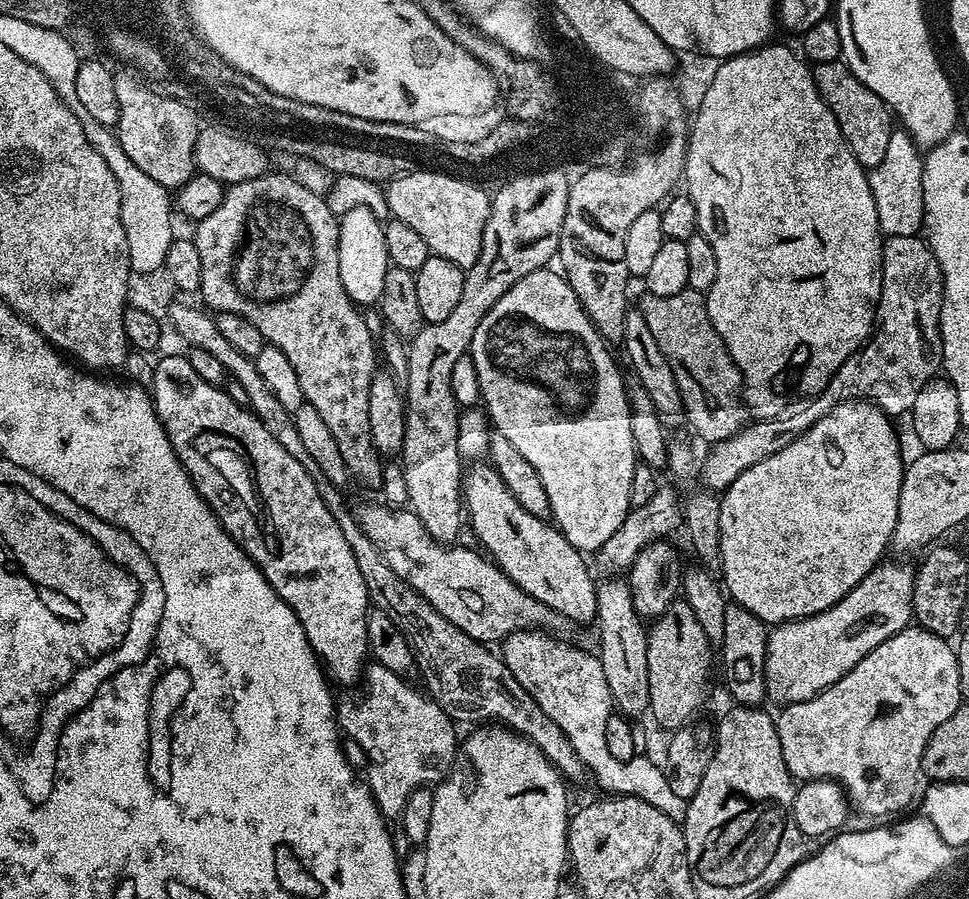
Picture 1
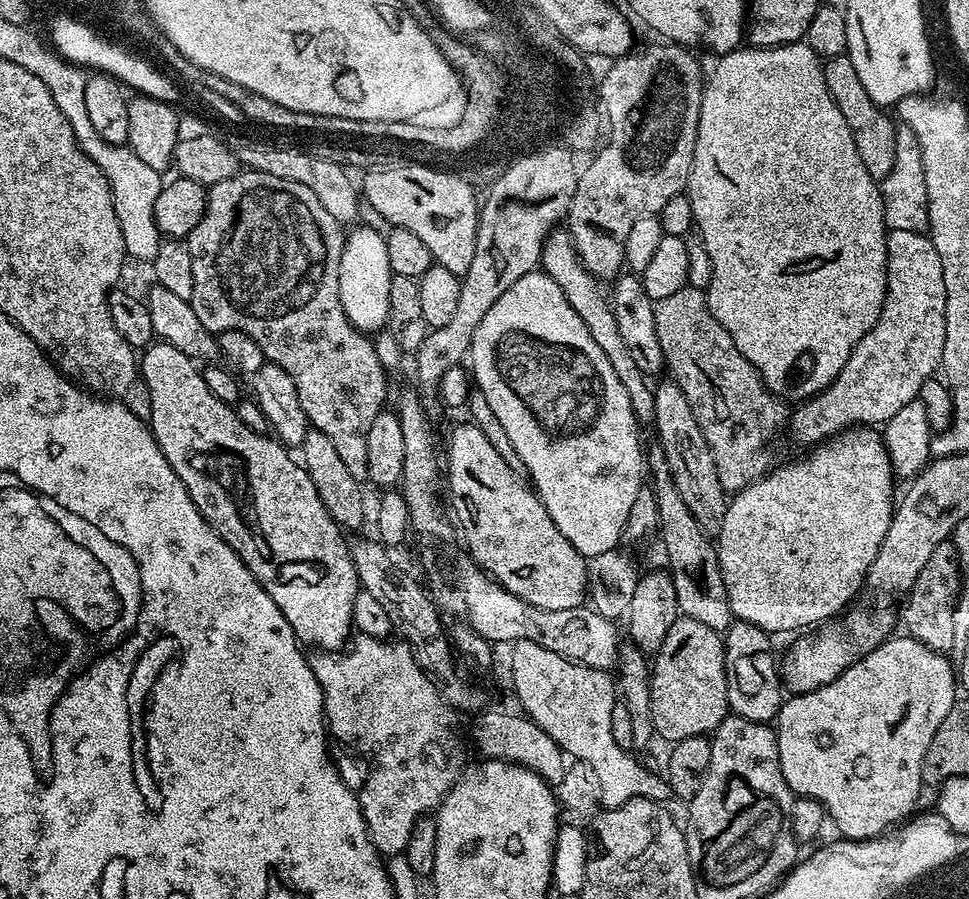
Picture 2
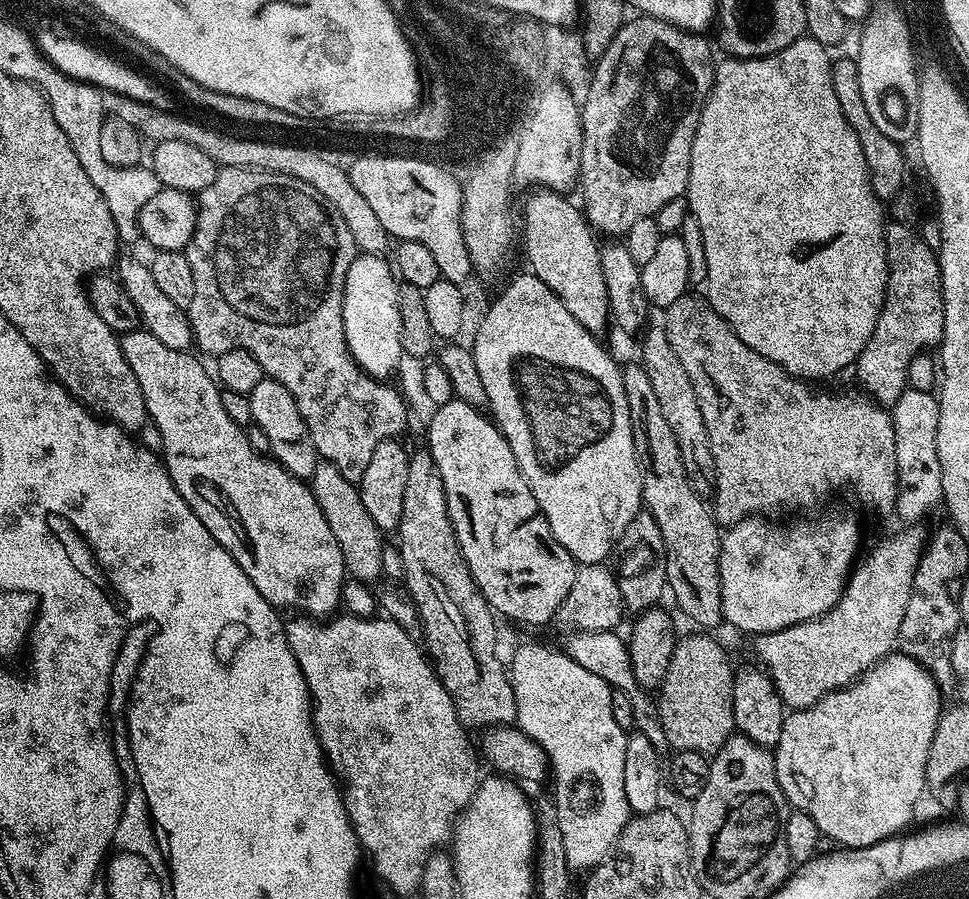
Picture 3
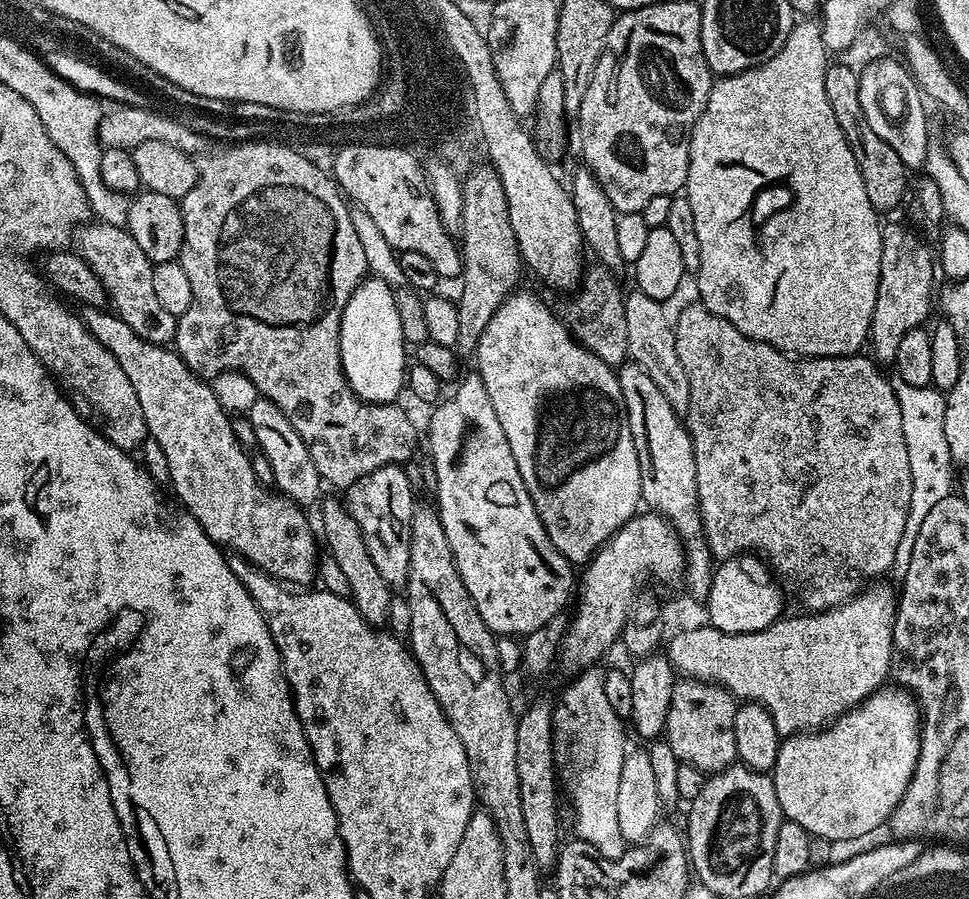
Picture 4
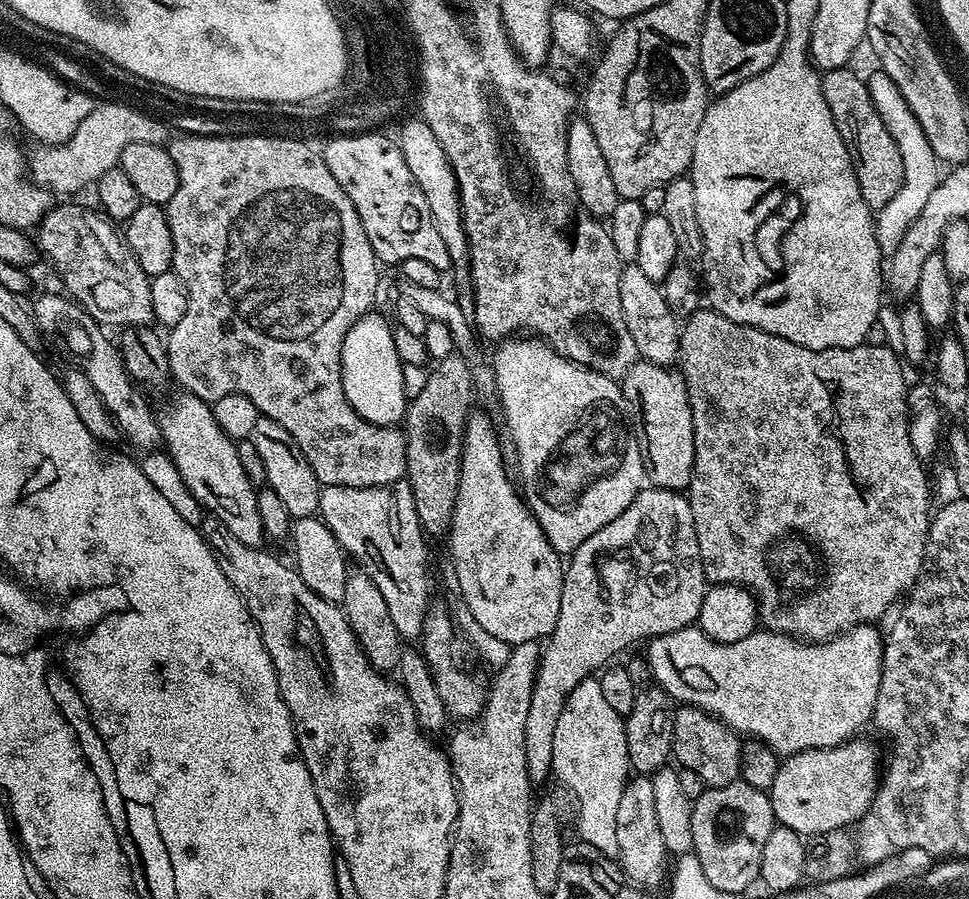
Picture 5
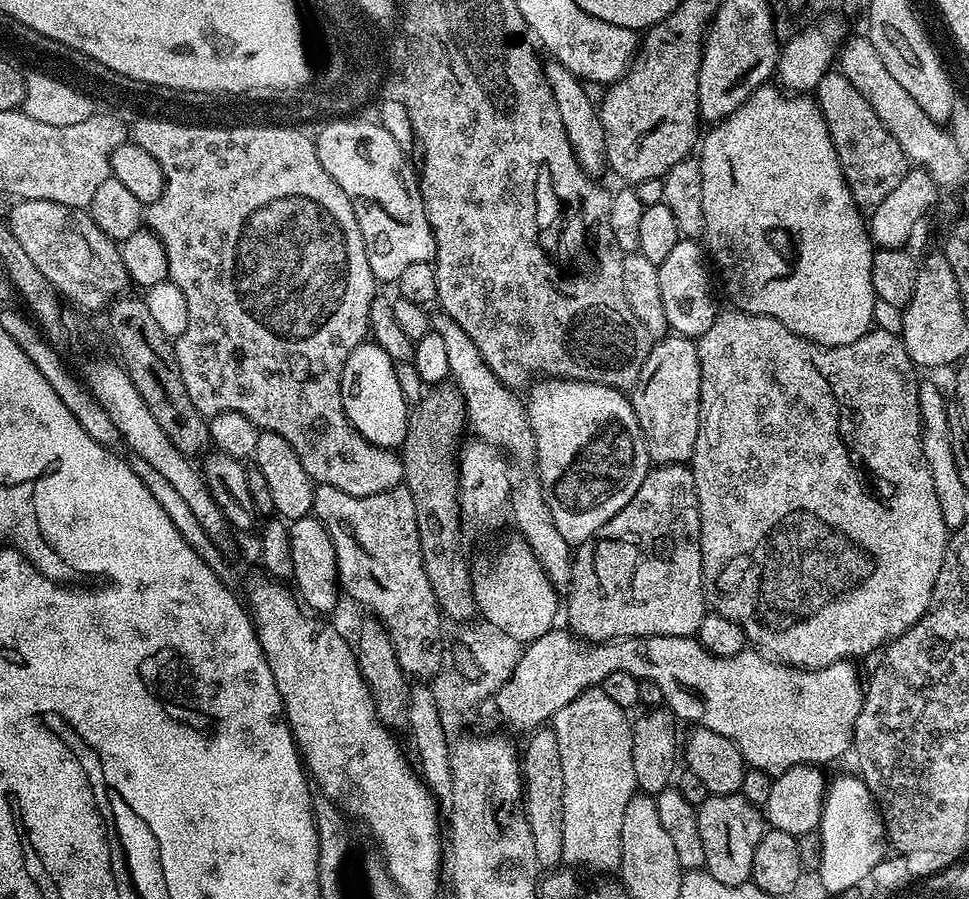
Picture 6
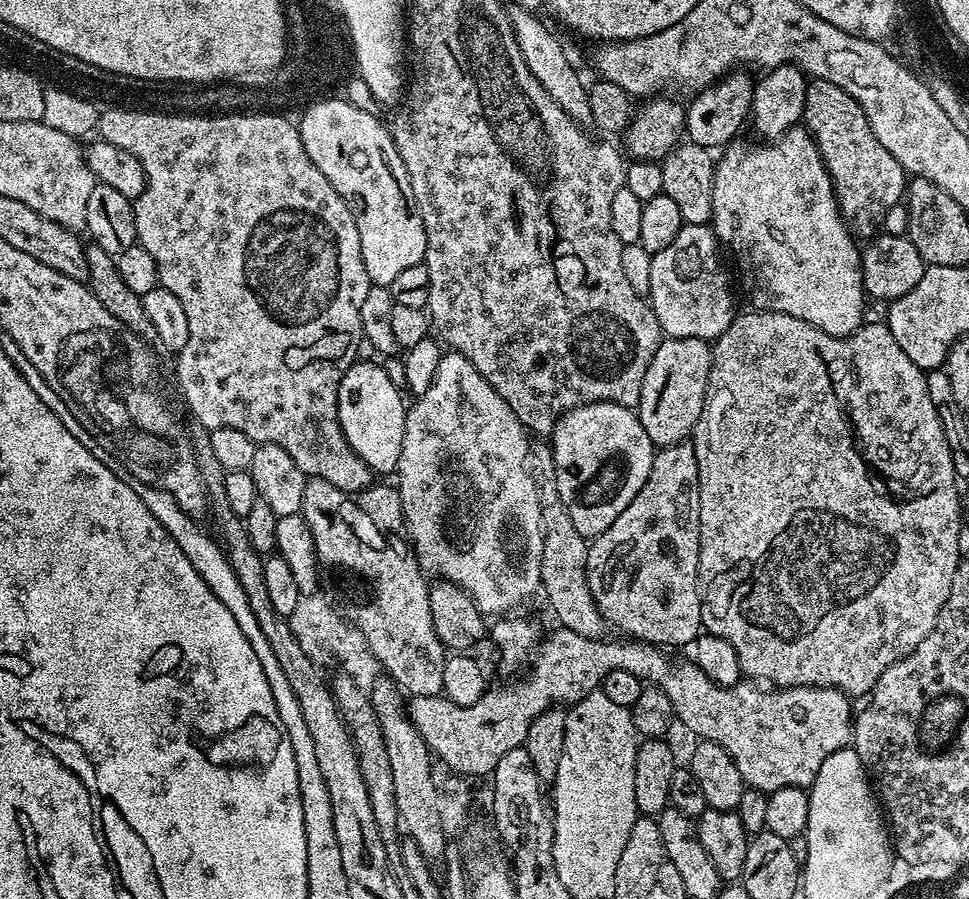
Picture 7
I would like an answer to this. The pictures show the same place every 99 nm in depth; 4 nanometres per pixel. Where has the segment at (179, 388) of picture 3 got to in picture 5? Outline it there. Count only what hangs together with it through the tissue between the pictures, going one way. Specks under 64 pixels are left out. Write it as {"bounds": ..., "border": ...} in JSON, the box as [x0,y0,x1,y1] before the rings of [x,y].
{"bounds":[158,390,265,545],"border":[[[180,390],[177,393],[177,396],[169,404],[158,408],[160,438],[167,455],[171,456],[174,466],[178,466],[178,470],[182,474],[182,482],[207,515],[216,516],[218,522],[222,522],[222,526],[226,526],[226,530],[230,530],[230,534],[234,534],[234,538],[238,538],[238,542],[259,545],[265,539],[265,535],[256,501],[257,489],[252,486],[250,479],[246,478],[246,473],[242,470],[236,449],[237,441],[232,440],[224,433],[222,426],[218,426],[212,413],[212,405],[189,392]]]}

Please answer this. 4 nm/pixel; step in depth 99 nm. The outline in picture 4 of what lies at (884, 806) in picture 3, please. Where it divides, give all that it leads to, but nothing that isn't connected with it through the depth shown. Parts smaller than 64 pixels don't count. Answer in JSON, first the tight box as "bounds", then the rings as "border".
{"bounds":[770,686,920,841],"border":[[[885,686],[880,688],[872,696],[866,697],[861,704],[851,708],[849,712],[845,712],[844,715],[833,720],[832,723],[827,725],[823,730],[798,732],[794,736],[781,739],[777,761],[774,762],[770,775],[774,790],[778,794],[780,808],[784,811],[785,817],[794,822],[798,822],[798,826],[802,826],[806,829],[809,836],[821,836],[831,841],[858,838],[859,836],[871,837],[875,828],[883,829],[885,825],[887,825],[889,818],[891,818],[892,811],[898,806],[902,794],[906,792],[906,786],[914,774],[914,766],[918,760],[918,754],[920,753],[920,717],[920,705],[911,692],[899,686]]]}

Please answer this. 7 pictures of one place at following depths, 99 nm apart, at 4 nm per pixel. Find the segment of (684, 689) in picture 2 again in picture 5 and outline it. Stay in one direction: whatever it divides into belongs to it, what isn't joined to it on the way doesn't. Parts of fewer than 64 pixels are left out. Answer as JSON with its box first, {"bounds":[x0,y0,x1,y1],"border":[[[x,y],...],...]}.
{"bounds":[672,706,742,788],"border":[[[691,706],[677,707],[674,718],[672,755],[683,770],[694,770],[702,778],[705,788],[717,788],[741,779],[740,750],[742,740],[738,733],[728,728],[723,720]]]}

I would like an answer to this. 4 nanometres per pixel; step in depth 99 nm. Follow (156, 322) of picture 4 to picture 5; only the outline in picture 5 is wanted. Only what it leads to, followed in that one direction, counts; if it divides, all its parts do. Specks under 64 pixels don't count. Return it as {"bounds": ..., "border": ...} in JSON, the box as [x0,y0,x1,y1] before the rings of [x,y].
{"bounds":[38,204,155,329],"border":[[[60,204],[49,207],[44,219],[38,225],[38,248],[50,263],[56,267],[60,280],[64,283],[63,291],[101,326],[120,324],[121,329],[146,328],[155,321],[154,306],[150,306],[150,278],[138,266],[138,258],[130,250],[121,229],[95,207],[83,208],[80,204]]]}

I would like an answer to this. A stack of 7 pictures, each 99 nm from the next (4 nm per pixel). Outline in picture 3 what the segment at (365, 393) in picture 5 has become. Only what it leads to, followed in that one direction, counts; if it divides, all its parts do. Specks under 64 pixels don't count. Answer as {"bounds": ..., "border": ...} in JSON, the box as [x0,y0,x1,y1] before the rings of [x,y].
{"bounds":[342,254,404,381],"border":[[[357,254],[354,262],[346,270],[344,297],[342,298],[342,322],[348,343],[348,353],[356,360],[356,365],[375,380],[387,381],[397,371],[399,360],[404,354],[400,341],[400,315],[398,314],[398,277],[389,261],[383,255],[369,256]]]}

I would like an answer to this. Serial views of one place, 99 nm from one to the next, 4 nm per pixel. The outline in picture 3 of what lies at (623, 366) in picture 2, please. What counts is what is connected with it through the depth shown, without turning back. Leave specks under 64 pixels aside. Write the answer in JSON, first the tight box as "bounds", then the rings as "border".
{"bounds":[520,189,610,336],"border":[[[537,189],[524,206],[524,226],[520,238],[524,240],[524,254],[530,266],[529,271],[557,294],[562,306],[573,314],[583,328],[595,336],[602,335],[610,322],[609,300],[606,298],[606,284],[603,281],[600,249],[597,237],[583,211],[566,199],[565,195],[551,189]]]}

